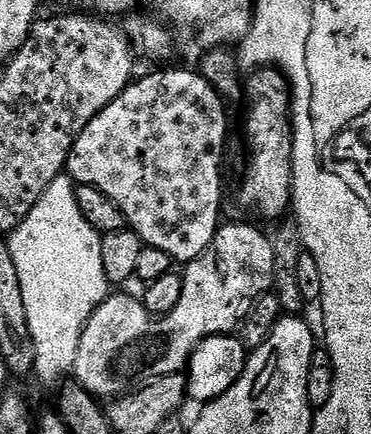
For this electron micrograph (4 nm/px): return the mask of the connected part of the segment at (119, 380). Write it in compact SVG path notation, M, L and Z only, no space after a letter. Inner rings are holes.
M224 223L209 247L186 268L181 302L169 314L153 317L142 299L115 294L97 306L79 339L73 369L74 379L90 396L103 402L130 396L155 380L182 373L205 338L234 333L255 301L272 291L275 248L270 238L251 224Z

